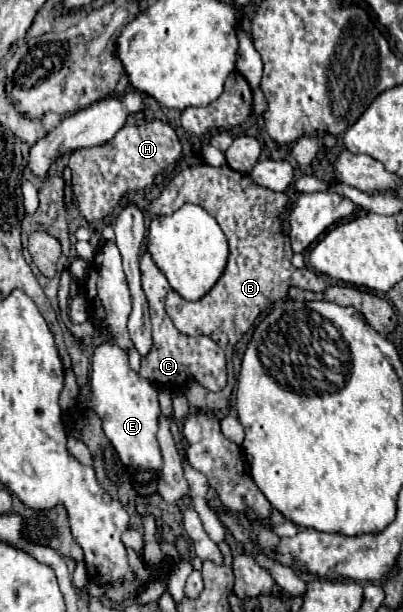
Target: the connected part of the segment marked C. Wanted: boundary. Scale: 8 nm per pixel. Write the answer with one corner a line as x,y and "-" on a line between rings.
144,254
140,258
140,272
142,272
142,290
146,294
148,306
150,306
150,324
152,324
152,350
142,356
138,376
152,382
156,388
168,390
168,392
180,392
188,380
196,380
206,390
218,392
226,386
226,360
222,348
208,336
186,336
180,334
172,320
166,314
164,300
170,288
166,276
160,272
160,268
152,262
150,254

